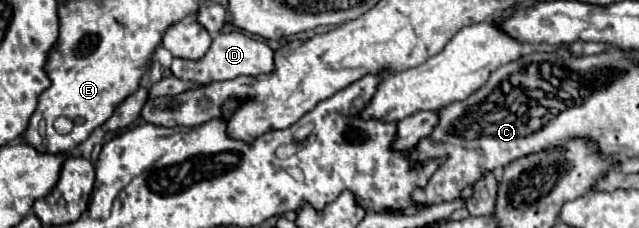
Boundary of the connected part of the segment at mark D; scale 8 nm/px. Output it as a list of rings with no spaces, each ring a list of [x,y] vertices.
[[[224,32],[212,40],[212,46],[204,58],[200,58],[200,60],[174,58],[170,70],[176,78],[188,80],[194,84],[234,80],[238,76],[258,76],[258,74],[268,74],[270,70],[274,70],[274,52],[268,44],[254,40],[242,32]]]

